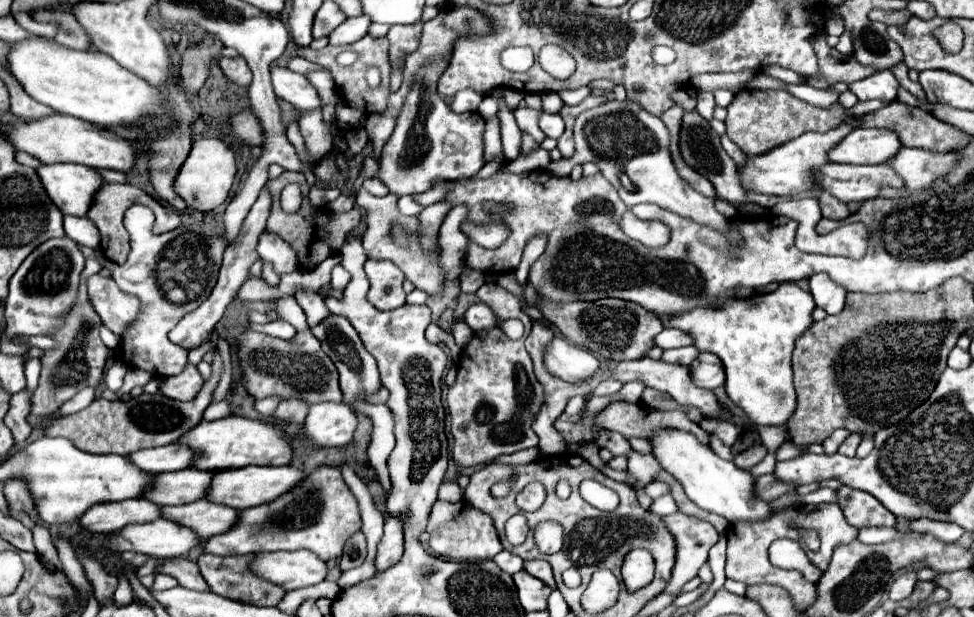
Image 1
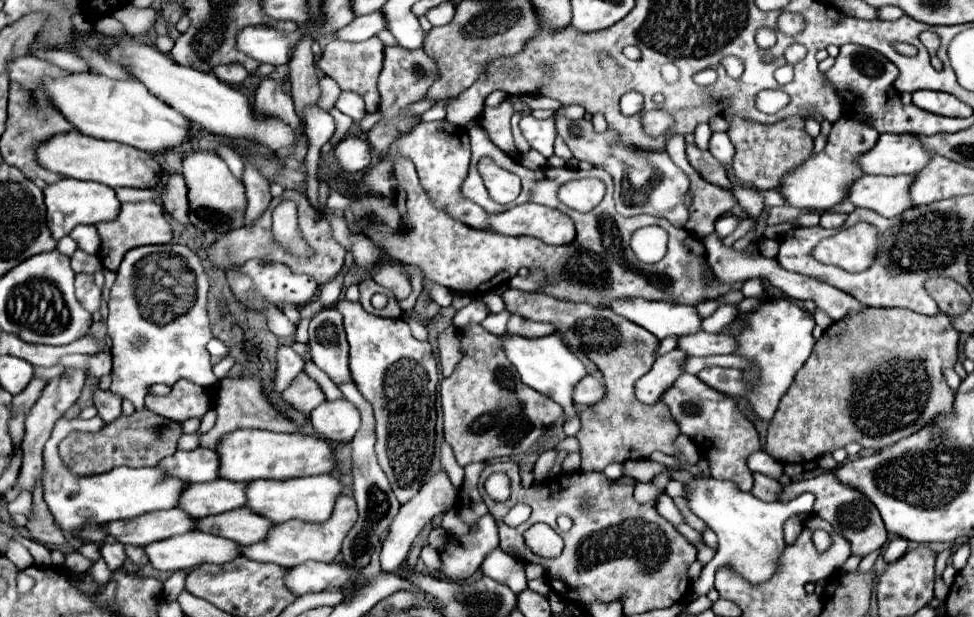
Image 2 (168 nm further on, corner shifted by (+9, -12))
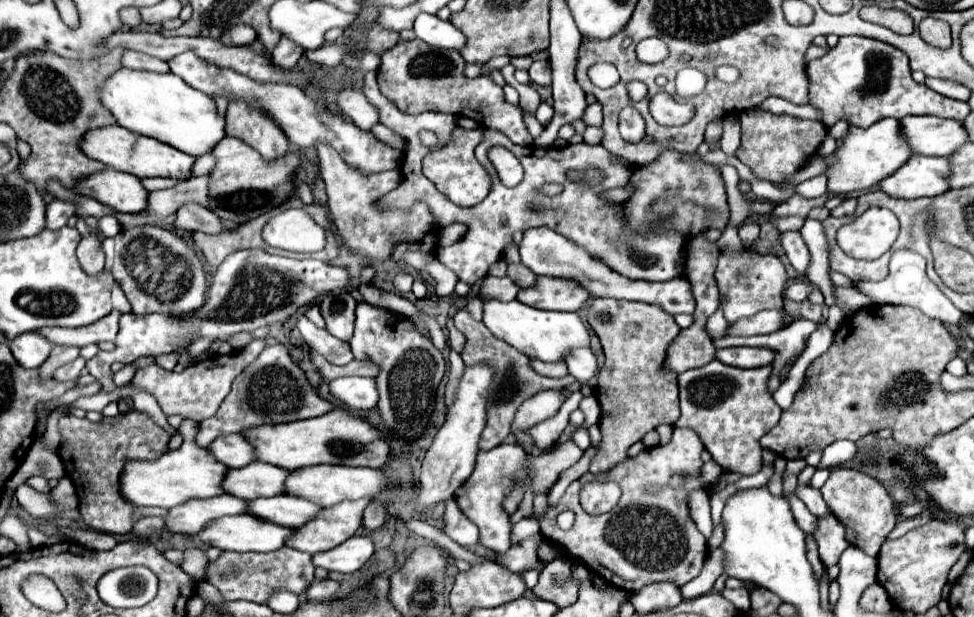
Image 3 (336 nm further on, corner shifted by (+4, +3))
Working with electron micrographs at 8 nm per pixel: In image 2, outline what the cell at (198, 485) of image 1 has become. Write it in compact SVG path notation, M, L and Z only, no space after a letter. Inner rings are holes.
M213 480L201 484L185 484L177 508L193 518L221 514L245 504L245 482Z

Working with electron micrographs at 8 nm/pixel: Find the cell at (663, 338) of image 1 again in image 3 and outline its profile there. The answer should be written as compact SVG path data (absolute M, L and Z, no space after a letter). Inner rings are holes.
M784 309L760 311L754 317L746 317L728 327L728 335L762 335L774 333L784 327Z

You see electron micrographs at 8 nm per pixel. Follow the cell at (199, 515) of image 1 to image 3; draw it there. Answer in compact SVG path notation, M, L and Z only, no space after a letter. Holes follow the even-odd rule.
M278 495L250 501L250 515L274 521L276 525L286 525L290 529L306 525L310 519L318 517L320 511L322 511L320 505L310 503L308 499L296 495Z

